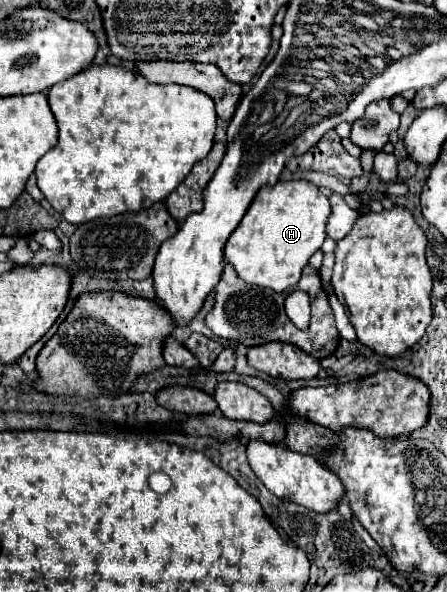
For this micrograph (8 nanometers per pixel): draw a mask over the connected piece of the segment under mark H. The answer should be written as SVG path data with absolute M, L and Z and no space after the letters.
M279 181L273 187L261 187L245 217L231 233L225 245L225 259L237 269L245 283L269 287L277 293L295 287L309 257L323 245L327 233L329 199L323 191L305 181Z

